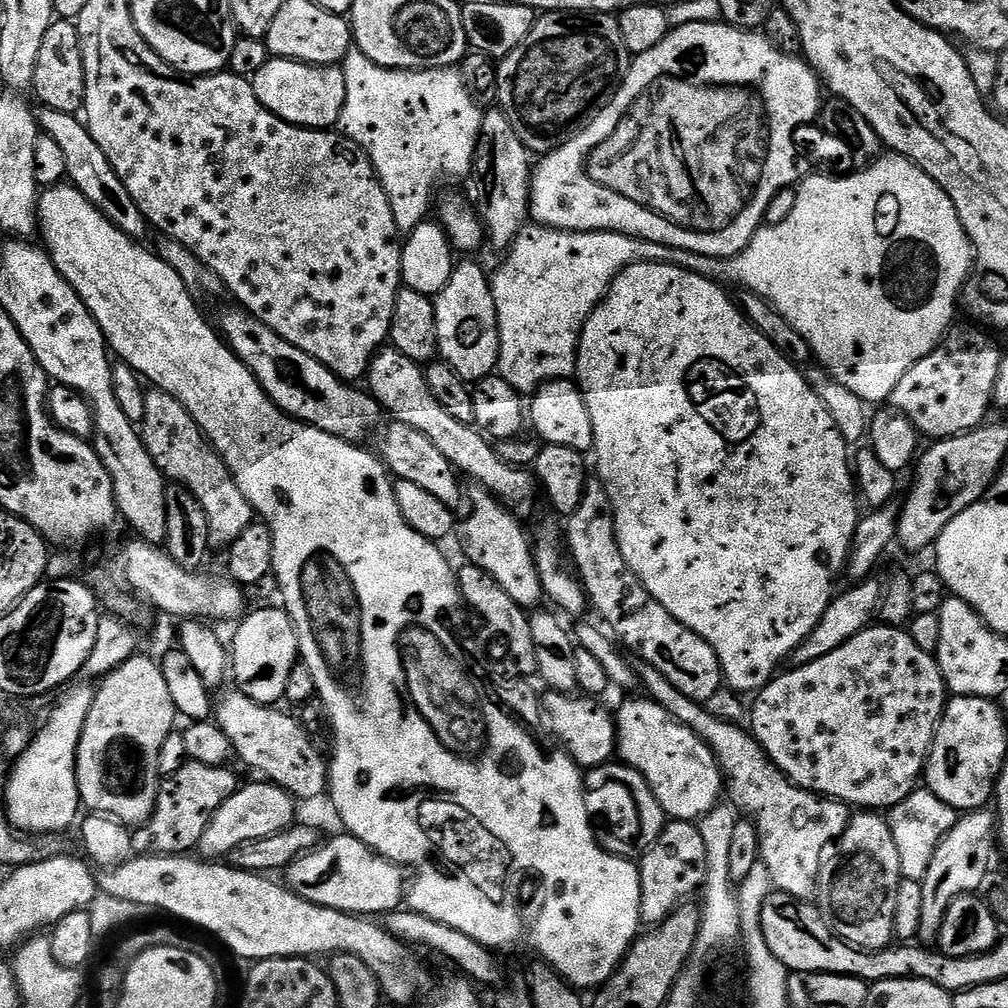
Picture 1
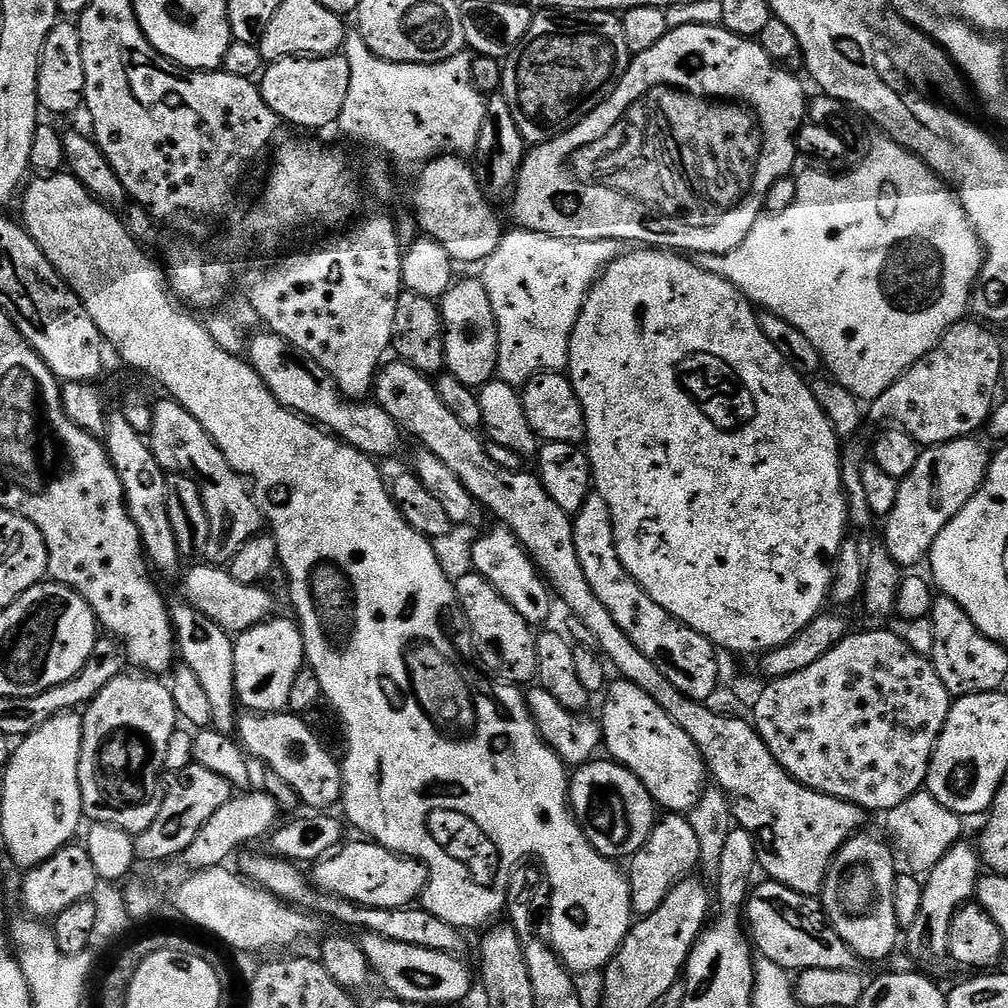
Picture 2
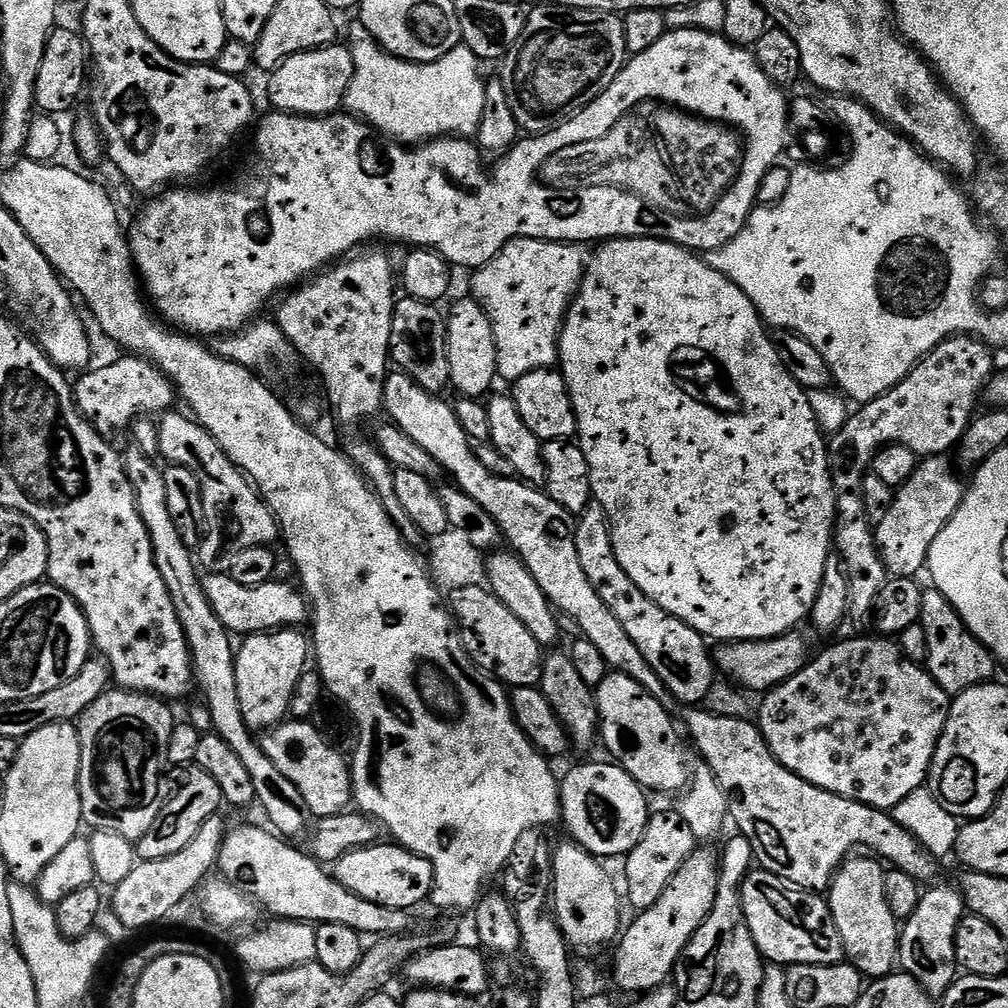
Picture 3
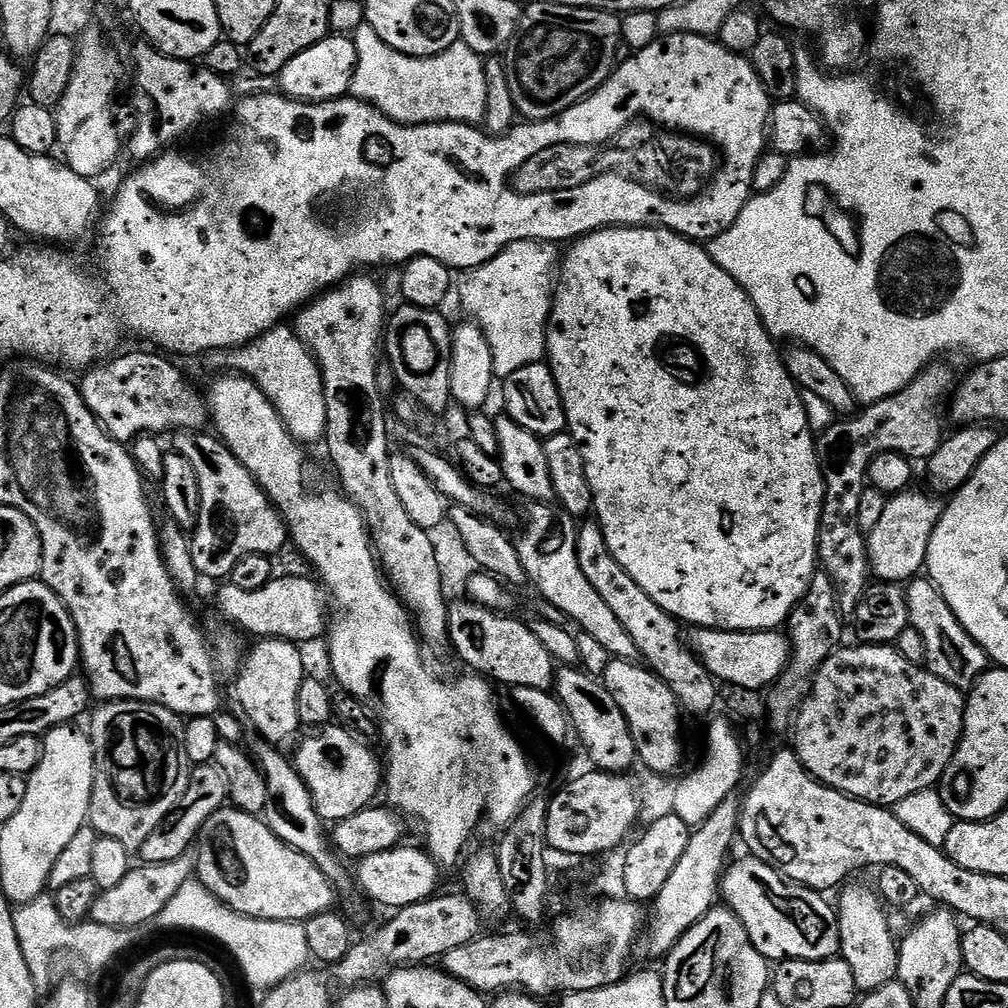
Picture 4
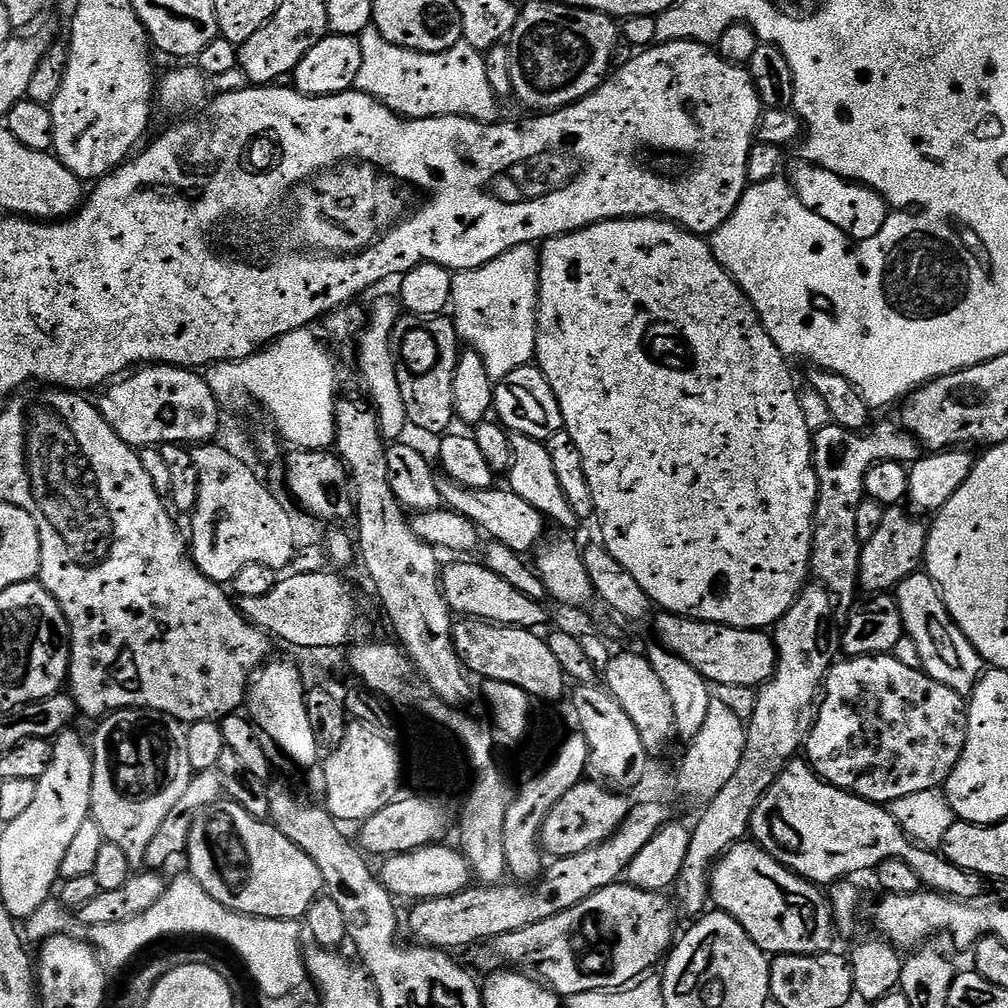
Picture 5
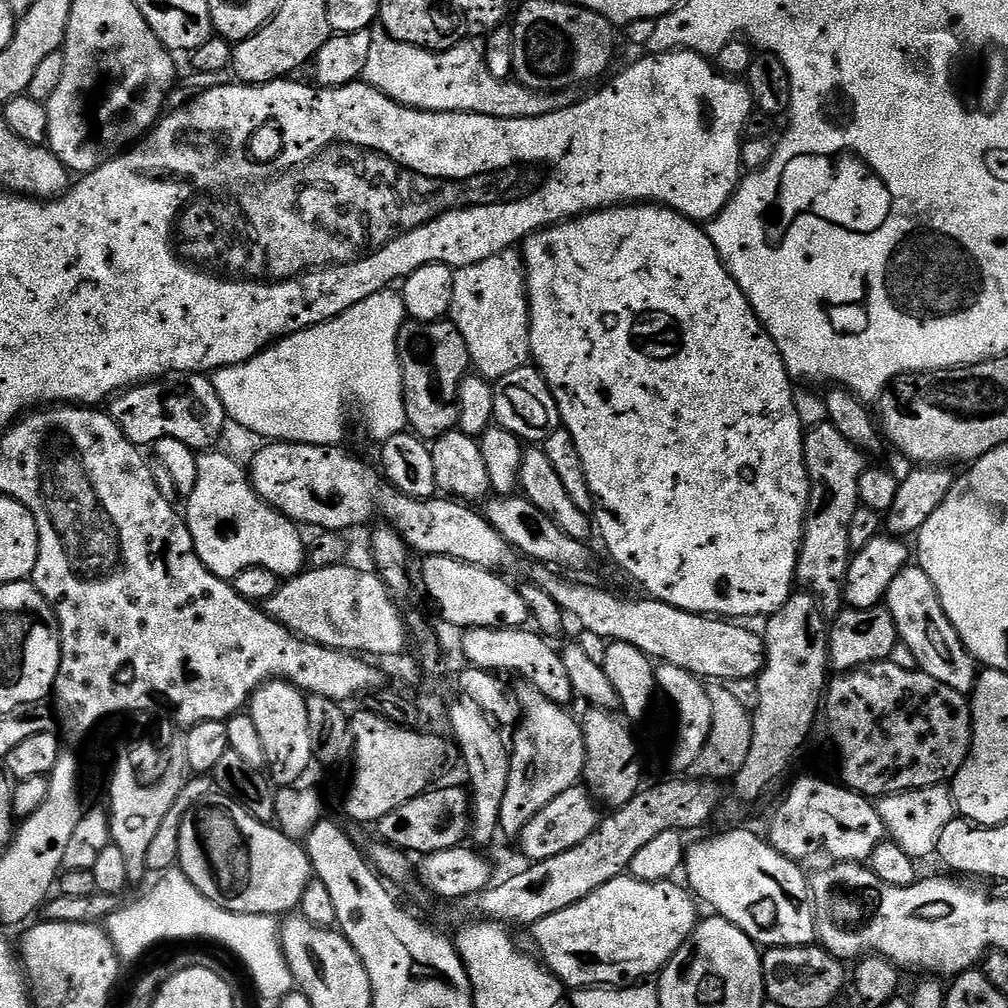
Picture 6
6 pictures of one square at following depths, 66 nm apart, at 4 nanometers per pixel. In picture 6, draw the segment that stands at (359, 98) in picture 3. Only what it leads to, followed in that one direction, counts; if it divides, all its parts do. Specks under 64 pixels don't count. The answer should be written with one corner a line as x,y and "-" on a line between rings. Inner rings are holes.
376,26
371,29
370,54
366,54
366,66
362,77
363,83
376,88
382,94
390,97
394,103
407,108
416,108
420,112
469,112
482,114
490,118
506,118
507,120
529,120
557,112
559,108
569,108
574,103
571,91
561,90
555,94
551,92
536,92
525,84
509,78
499,80
490,74
484,61
484,53
467,42
461,42
447,48
444,52
431,52
429,48
415,48
409,44
398,42
389,32

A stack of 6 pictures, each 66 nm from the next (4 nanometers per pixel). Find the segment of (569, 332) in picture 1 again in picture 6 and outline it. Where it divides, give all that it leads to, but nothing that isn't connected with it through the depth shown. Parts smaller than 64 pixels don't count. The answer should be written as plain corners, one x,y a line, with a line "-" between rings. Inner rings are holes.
499,252
477,264
453,271
454,298
450,319
466,338
468,359
475,375
495,382
529,363
528,278
521,253

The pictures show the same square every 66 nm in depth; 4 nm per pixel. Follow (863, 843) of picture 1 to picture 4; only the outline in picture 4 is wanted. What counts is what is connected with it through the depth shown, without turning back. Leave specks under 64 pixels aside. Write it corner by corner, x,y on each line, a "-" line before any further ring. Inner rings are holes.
848,882
839,889
840,904
840,956
854,973
854,982
861,993
867,994
882,986
893,983
898,977
898,958
900,949
897,937
892,937
892,928
888,925
889,913
871,883
852,884

